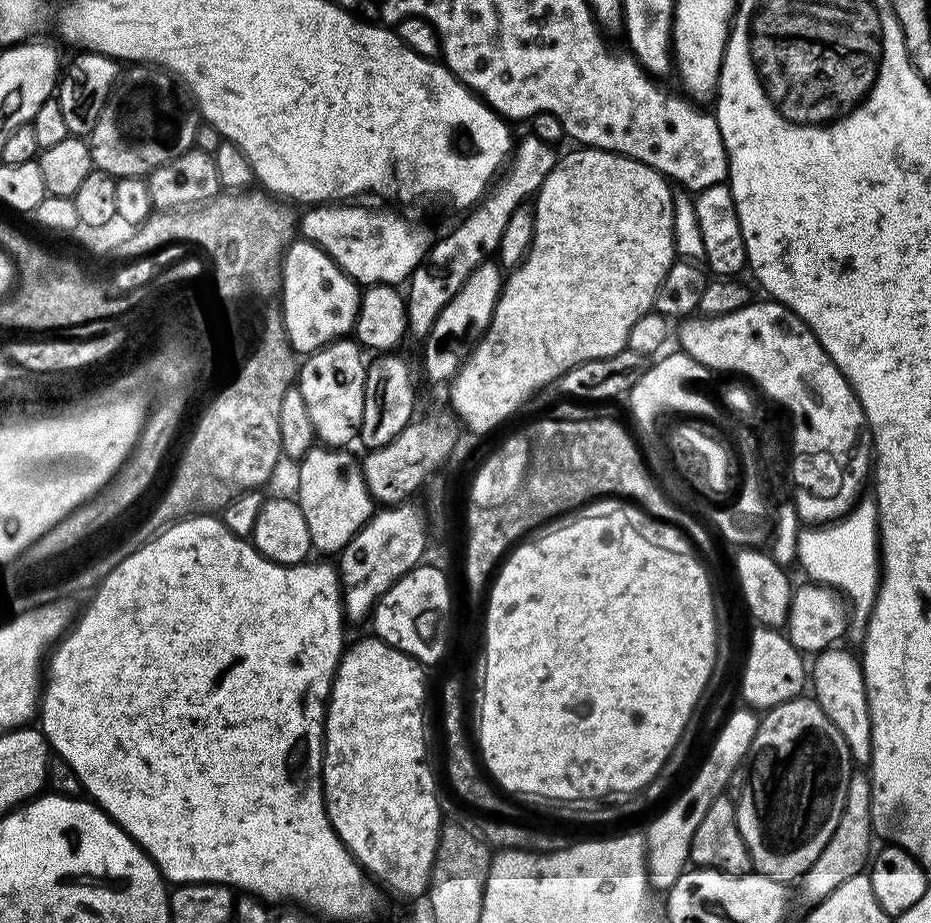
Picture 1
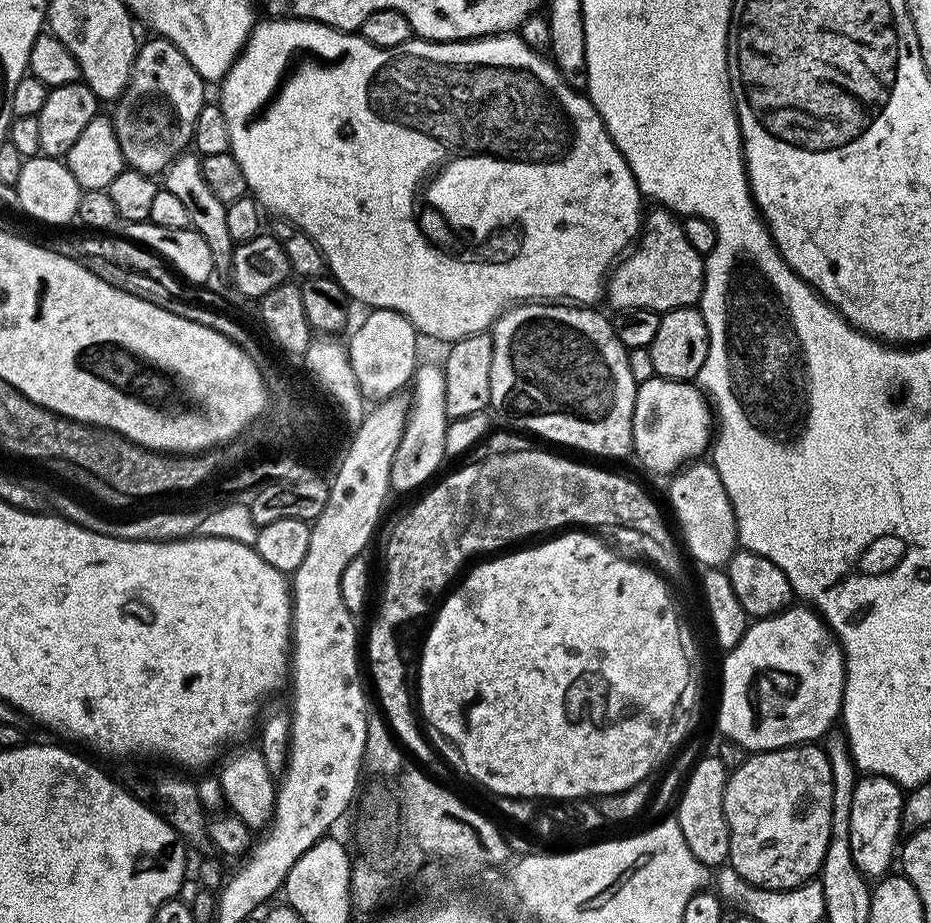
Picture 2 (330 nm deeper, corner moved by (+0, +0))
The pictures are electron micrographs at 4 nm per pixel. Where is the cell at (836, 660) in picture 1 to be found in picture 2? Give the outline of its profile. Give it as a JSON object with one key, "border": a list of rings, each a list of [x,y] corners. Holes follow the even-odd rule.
{"border":[[[864,774],[856,781],[850,805],[850,850],[858,871],[865,878],[883,878],[889,875],[891,868],[888,867],[897,859],[905,797],[905,789],[885,776]]]}

